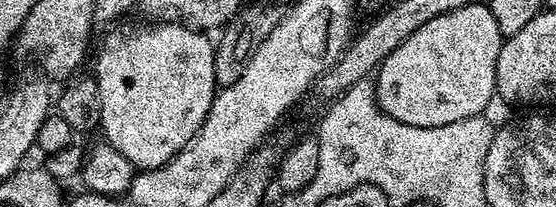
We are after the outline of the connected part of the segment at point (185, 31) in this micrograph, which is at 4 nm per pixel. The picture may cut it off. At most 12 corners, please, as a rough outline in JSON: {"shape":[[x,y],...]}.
{"shape":[[179,21],[111,29],[102,138],[164,167],[215,101],[215,47]]}

